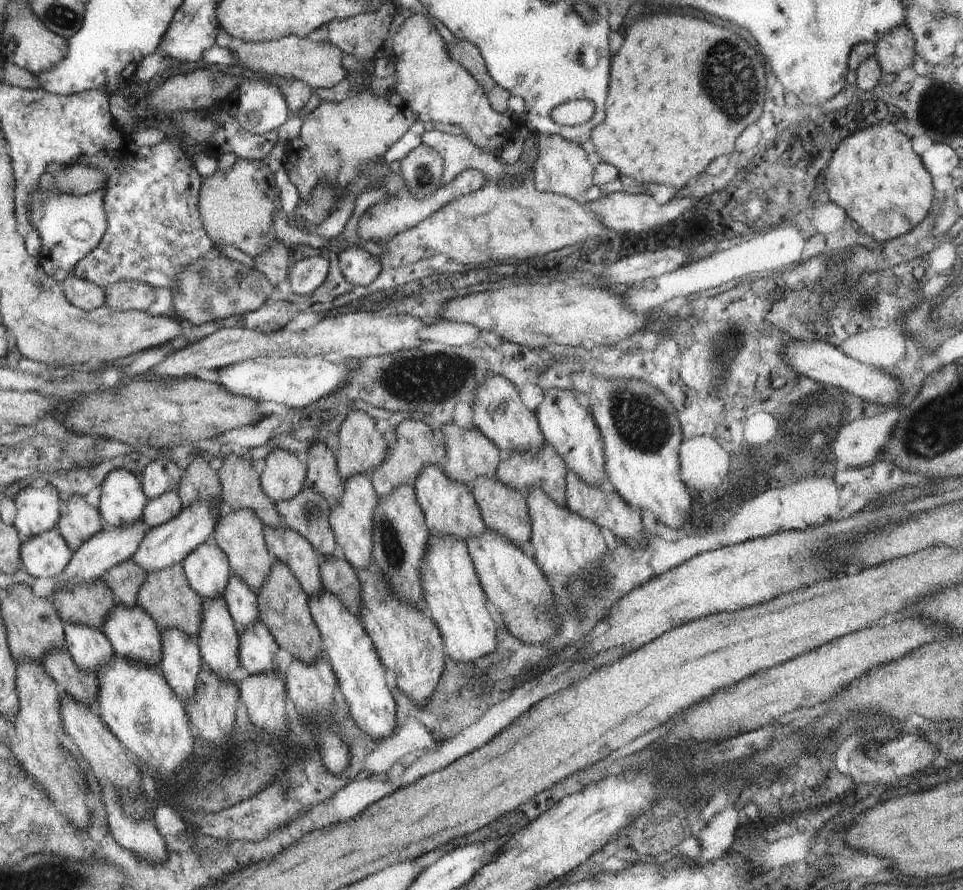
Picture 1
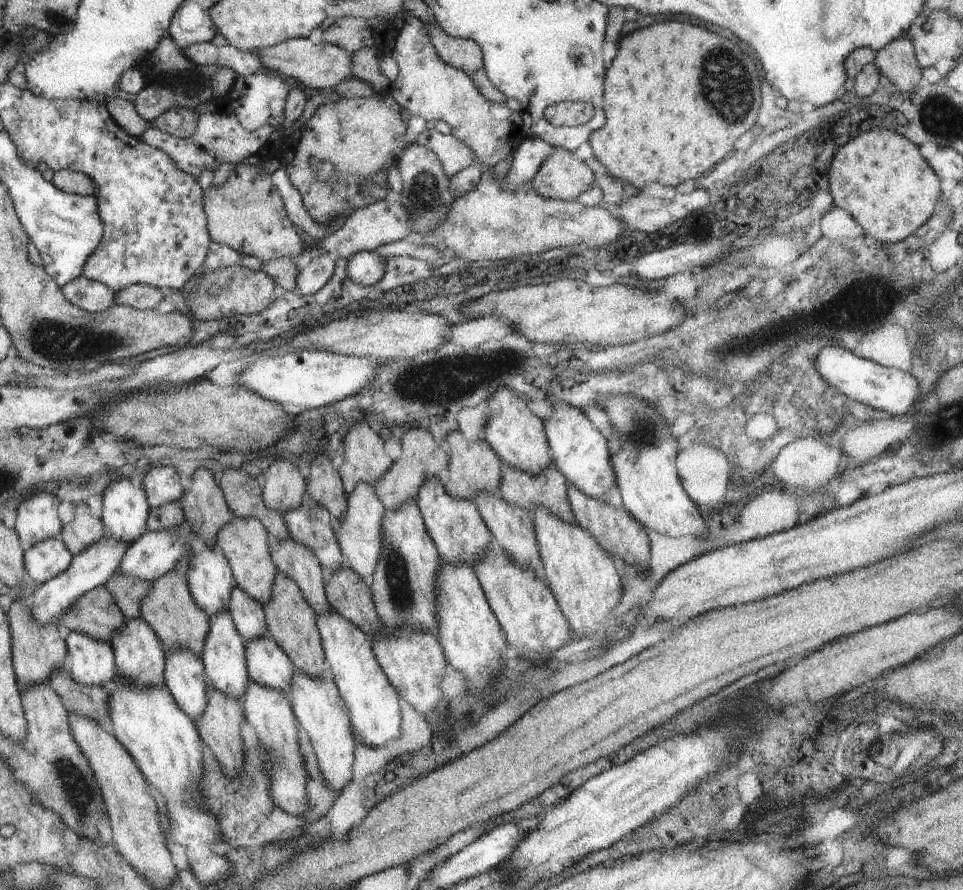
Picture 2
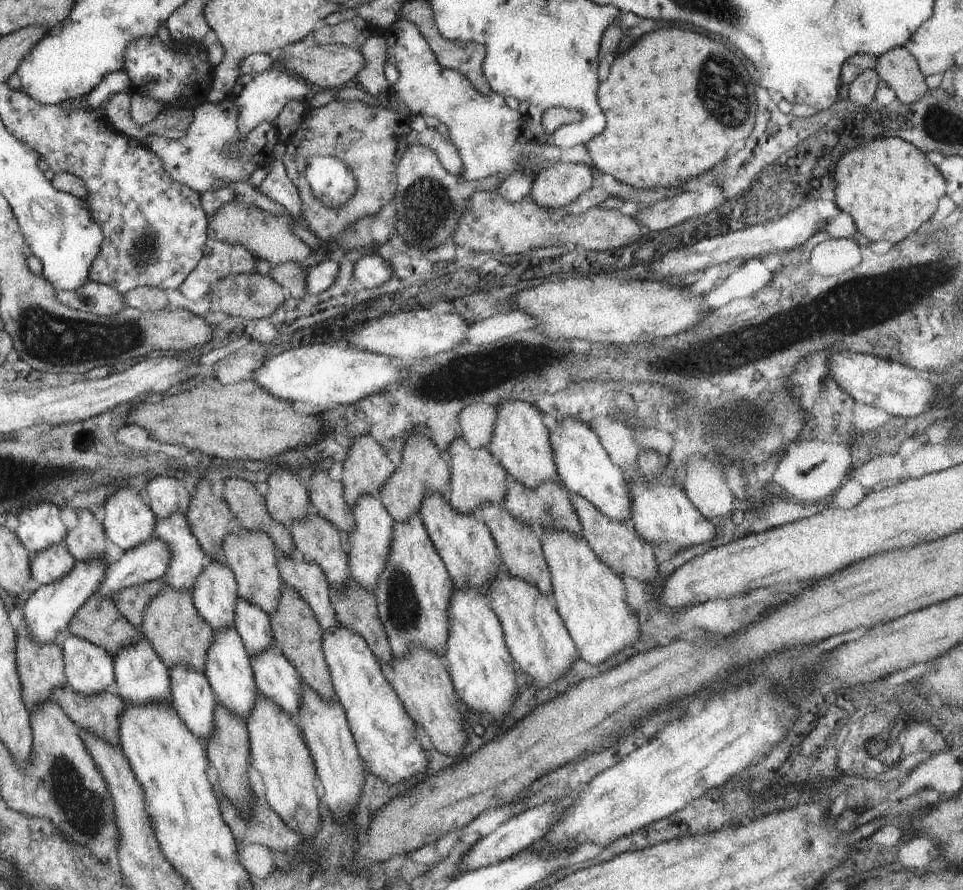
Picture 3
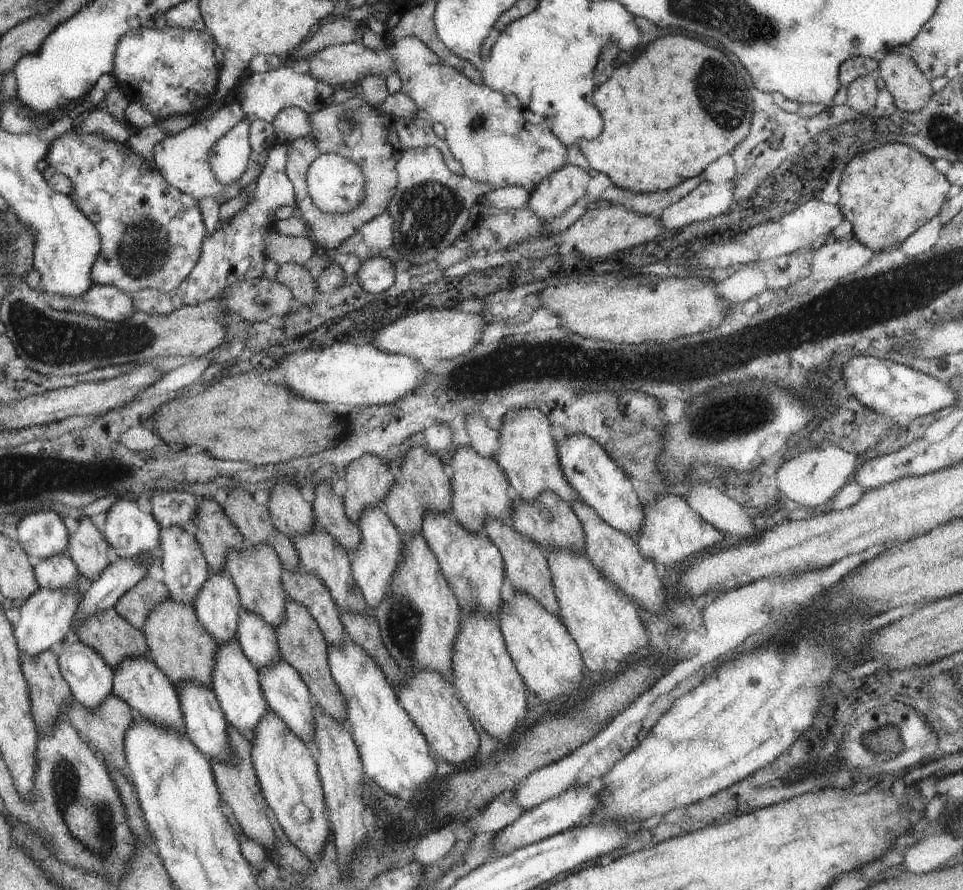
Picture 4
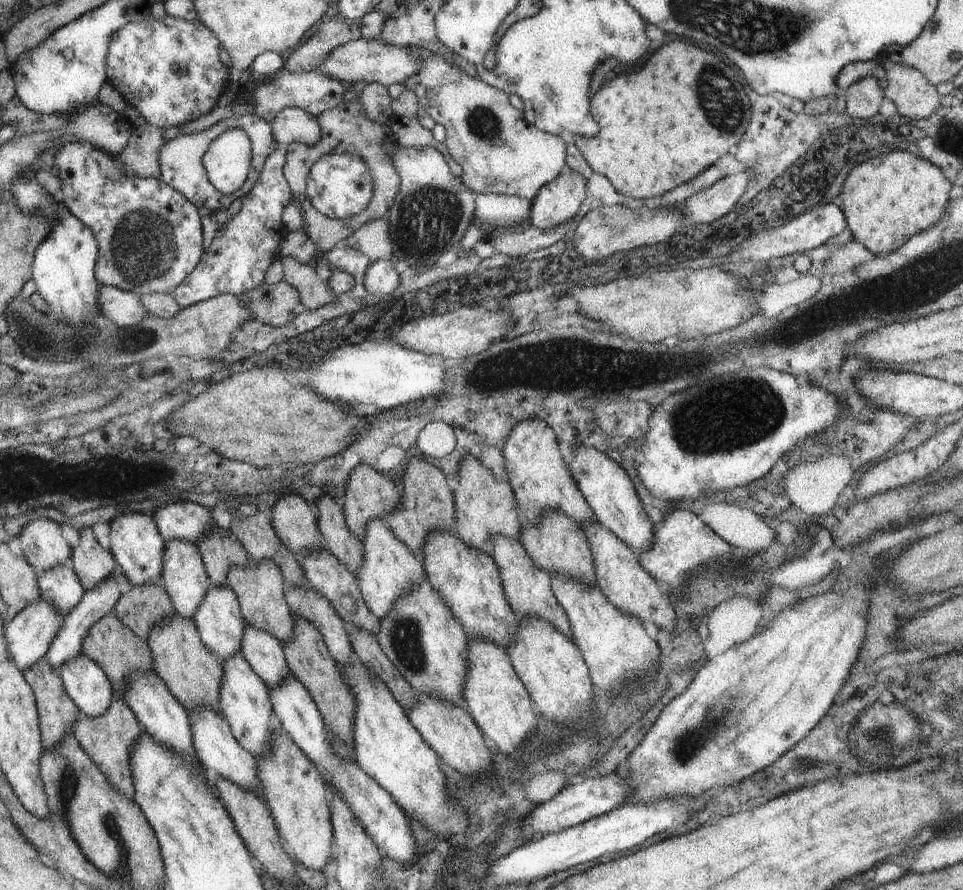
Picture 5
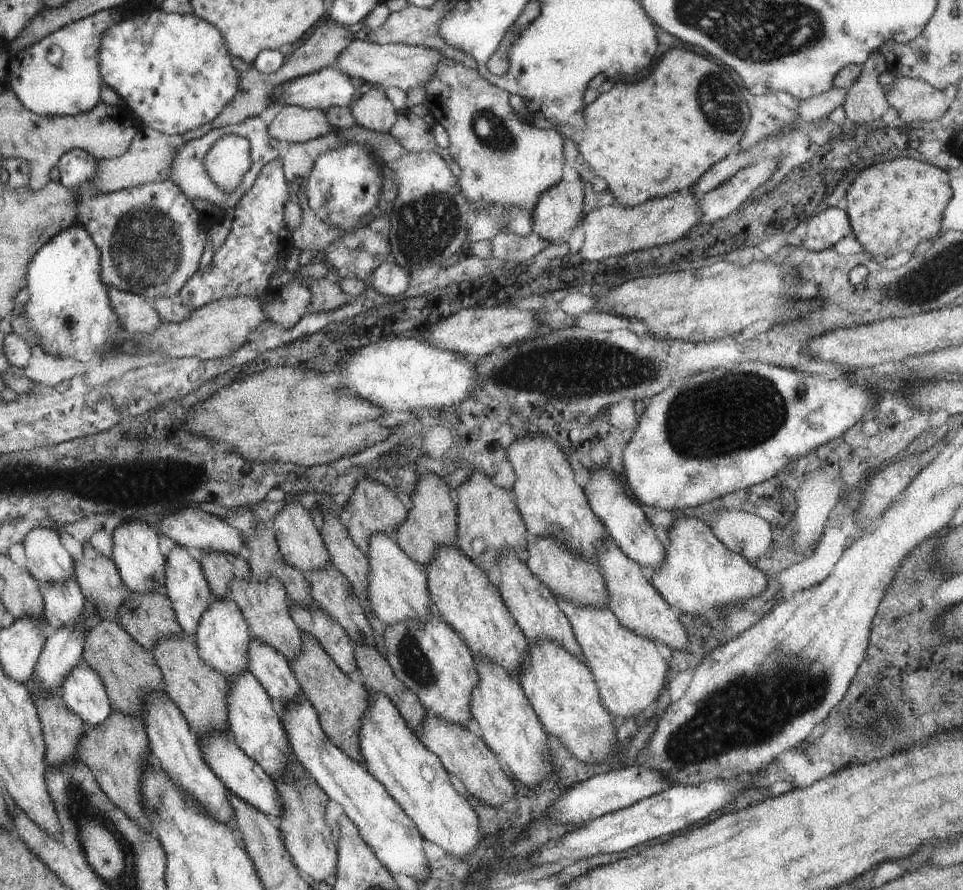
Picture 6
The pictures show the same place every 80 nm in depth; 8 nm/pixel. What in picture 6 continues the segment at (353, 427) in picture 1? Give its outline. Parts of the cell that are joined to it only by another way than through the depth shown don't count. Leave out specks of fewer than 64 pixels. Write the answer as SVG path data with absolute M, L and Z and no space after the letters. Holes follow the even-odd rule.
M370 477L357 480L349 500L350 502L345 505L345 509L351 514L347 531L354 544L366 556L369 555L369 538L371 534L375 532L386 533L388 528L395 530L407 517L408 503L401 499L391 488Z

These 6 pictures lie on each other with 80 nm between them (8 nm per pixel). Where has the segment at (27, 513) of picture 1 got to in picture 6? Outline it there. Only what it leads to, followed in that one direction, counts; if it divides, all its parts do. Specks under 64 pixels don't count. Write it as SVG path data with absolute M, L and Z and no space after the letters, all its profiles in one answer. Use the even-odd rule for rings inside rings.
M34 527L24 537L27 571L42 583L63 583L73 578L75 562L60 541L60 530Z

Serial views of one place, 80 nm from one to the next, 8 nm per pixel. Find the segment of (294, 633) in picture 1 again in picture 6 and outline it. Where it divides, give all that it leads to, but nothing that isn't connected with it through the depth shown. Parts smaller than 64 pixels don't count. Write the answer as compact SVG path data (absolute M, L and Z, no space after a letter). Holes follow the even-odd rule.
M308 633L303 634L301 651L289 662L299 682L301 692L318 713L320 724L329 739L350 758L363 766L359 745L359 726L367 707L367 690L362 683L352 681L330 658L322 645Z

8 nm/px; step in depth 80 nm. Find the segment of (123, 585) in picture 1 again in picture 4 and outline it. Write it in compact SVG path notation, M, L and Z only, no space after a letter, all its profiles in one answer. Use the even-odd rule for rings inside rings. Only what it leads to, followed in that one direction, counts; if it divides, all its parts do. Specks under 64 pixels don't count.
M150 577L141 580L133 589L125 592L113 606L113 609L126 622L142 630L146 617L153 608L169 597L166 585Z

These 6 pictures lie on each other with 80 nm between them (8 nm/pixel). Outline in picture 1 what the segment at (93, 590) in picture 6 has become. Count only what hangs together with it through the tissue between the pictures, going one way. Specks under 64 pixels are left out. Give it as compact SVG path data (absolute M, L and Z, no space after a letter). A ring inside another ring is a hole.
M78 493L70 495L64 504L66 512L60 515L56 529L72 552L97 532L113 527L106 524L99 510Z

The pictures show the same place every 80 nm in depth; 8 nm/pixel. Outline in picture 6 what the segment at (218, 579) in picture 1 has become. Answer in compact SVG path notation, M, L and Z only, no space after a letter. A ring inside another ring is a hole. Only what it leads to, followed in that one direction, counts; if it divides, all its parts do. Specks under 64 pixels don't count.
M212 597L209 607L202 613L196 629L195 639L201 659L214 670L232 680L242 671L248 671L247 650L252 634L238 605L230 598Z

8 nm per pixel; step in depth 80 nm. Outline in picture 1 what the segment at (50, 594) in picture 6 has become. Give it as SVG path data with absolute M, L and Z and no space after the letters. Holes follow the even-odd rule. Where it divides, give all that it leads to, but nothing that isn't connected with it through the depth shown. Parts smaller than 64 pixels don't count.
M56 528L27 538L20 545L25 571L35 579L59 576L70 562L72 553Z

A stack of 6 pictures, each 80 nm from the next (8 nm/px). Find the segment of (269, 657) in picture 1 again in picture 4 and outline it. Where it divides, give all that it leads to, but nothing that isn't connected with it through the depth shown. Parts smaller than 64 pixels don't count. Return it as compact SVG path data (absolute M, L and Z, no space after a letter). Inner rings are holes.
M284 660L276 661L270 666L257 669L257 671L268 708L280 716L286 726L308 746L314 732L313 706L316 705L309 688L304 684L294 667Z

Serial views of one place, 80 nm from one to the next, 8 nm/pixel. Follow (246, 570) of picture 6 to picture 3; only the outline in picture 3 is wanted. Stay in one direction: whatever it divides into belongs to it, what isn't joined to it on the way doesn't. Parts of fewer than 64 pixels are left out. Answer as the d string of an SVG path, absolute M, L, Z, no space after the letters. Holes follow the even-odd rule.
M204 477L197 480L195 487L196 492L185 510L185 519L204 554L209 559L223 561L225 536L239 533L244 528L226 501L214 496L211 484Z

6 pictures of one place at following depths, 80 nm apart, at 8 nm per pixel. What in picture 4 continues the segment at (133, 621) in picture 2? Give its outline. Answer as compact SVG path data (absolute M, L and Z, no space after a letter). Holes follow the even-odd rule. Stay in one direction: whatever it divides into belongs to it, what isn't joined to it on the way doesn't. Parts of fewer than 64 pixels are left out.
M144 655L126 657L115 668L113 674L113 693L119 696L136 715L163 727L173 728L185 734L183 716L180 710L179 698L173 682L162 672L158 665Z

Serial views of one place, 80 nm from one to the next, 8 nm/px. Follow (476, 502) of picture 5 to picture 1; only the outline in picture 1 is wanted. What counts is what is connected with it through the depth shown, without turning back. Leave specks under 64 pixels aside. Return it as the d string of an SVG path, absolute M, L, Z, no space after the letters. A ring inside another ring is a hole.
M446 423L442 426L441 431L446 440L445 455L438 464L441 471L449 476L452 480L465 484L470 491L473 485L473 479L478 477L496 477L495 472L498 464L503 457L500 450L492 440L483 435L476 426L470 427L468 430L460 428L456 423Z

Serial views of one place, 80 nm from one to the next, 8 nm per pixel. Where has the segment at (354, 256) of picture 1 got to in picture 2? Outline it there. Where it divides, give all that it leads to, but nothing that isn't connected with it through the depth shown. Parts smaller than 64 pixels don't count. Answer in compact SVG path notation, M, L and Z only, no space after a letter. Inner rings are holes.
M375 251L354 253L347 260L347 275L362 286L374 286L387 270L386 260Z

